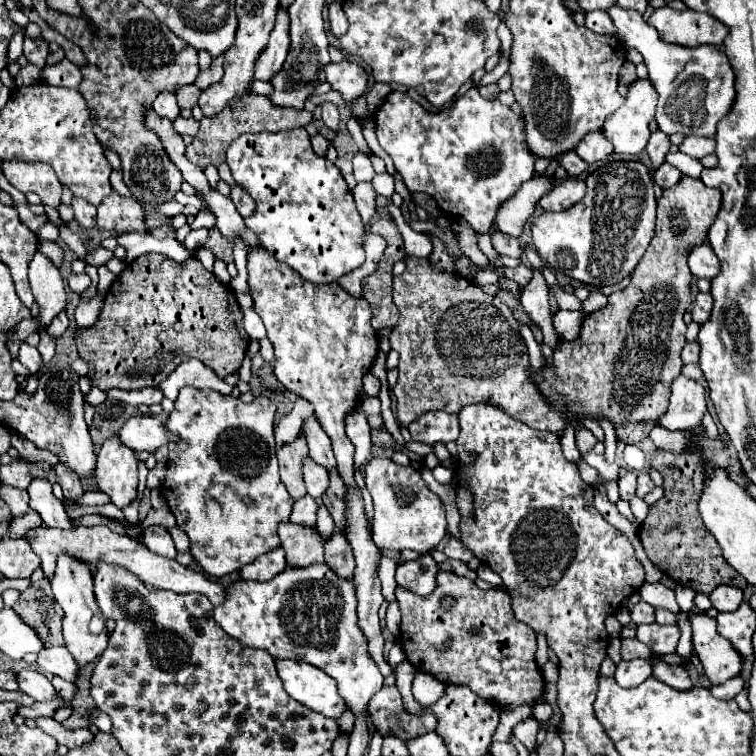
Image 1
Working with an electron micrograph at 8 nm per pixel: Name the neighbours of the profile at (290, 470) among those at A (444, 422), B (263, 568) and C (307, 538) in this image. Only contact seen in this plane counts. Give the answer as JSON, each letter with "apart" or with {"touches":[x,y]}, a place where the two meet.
{"A":"apart","B":"apart","C":"apart"}

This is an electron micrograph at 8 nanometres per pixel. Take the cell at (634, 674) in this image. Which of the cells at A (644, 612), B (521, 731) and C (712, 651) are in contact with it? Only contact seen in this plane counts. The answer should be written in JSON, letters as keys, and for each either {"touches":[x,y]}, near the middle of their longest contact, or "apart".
{"A":"apart","B":"apart","C":"apart"}

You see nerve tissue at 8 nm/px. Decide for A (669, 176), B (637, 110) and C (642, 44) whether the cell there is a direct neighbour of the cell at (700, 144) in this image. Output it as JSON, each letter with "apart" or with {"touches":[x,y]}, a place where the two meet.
{"A":"apart","B":"apart","C":{"touches":[700,135]}}

